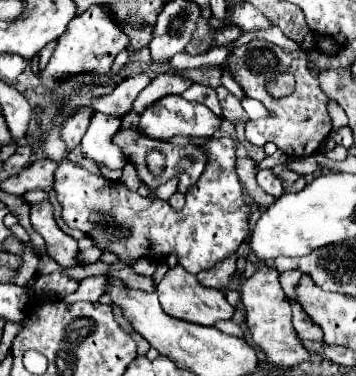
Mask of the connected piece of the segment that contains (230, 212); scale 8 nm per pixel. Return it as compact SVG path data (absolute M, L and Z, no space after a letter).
M213 138L203 144L207 154L201 180L185 194L185 208L175 212L169 202L141 196L121 182L109 182L97 174L63 158L55 170L53 190L61 204L61 218L69 228L81 230L101 252L113 252L119 262L135 264L139 258L163 260L175 254L179 264L197 274L213 268L223 258L237 252L249 234L251 206L245 202L241 182L235 172L235 140Z

